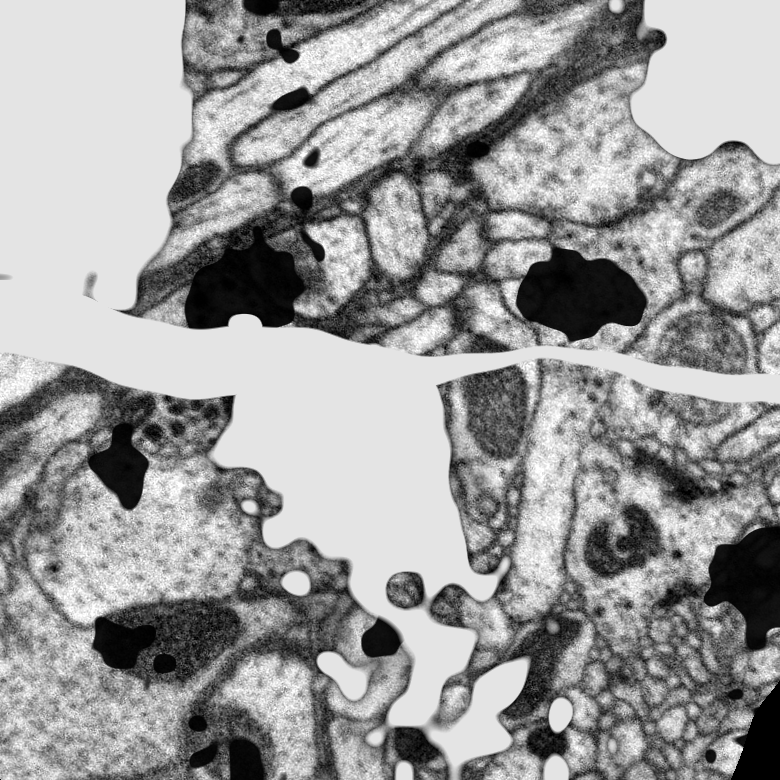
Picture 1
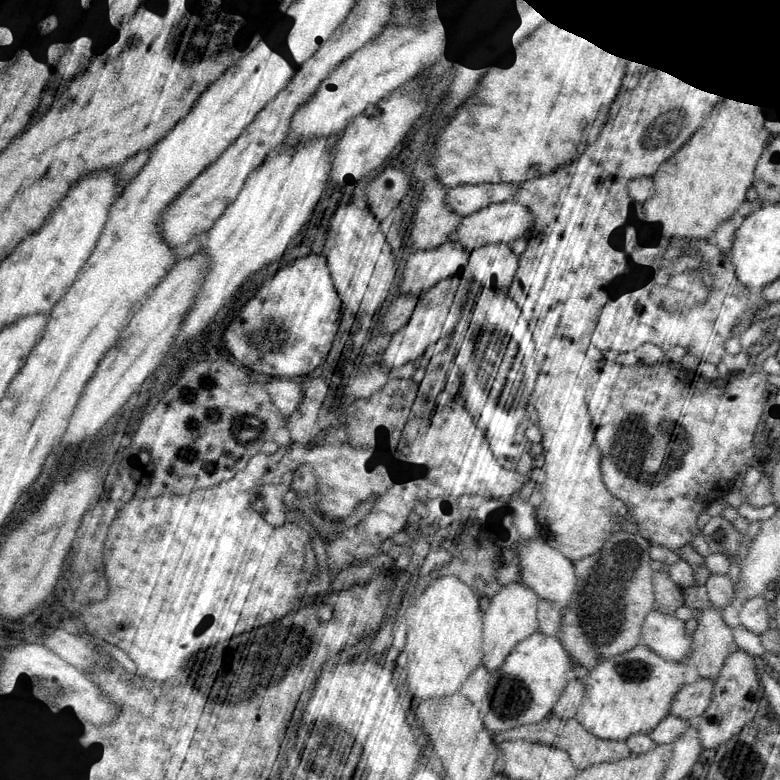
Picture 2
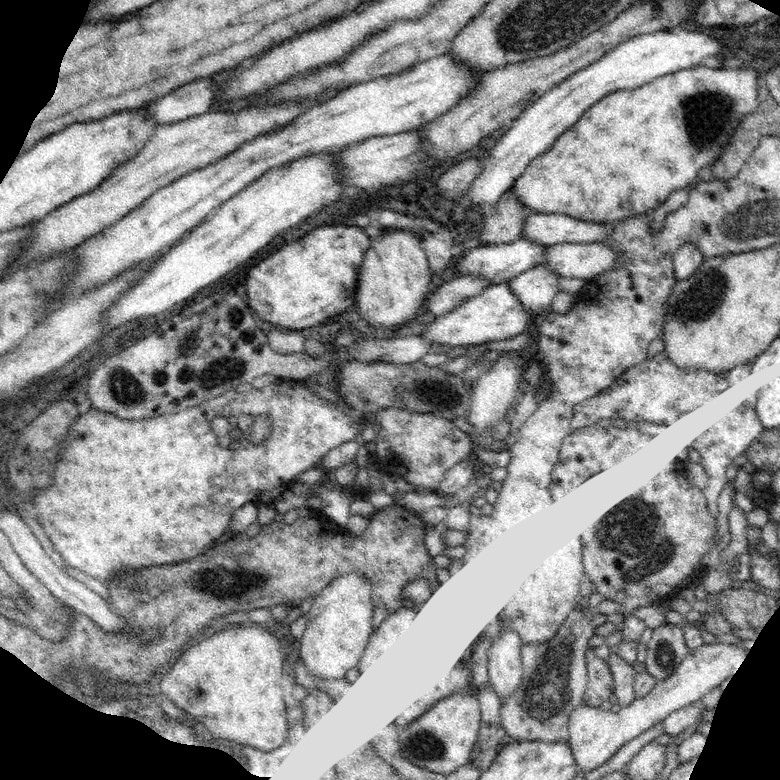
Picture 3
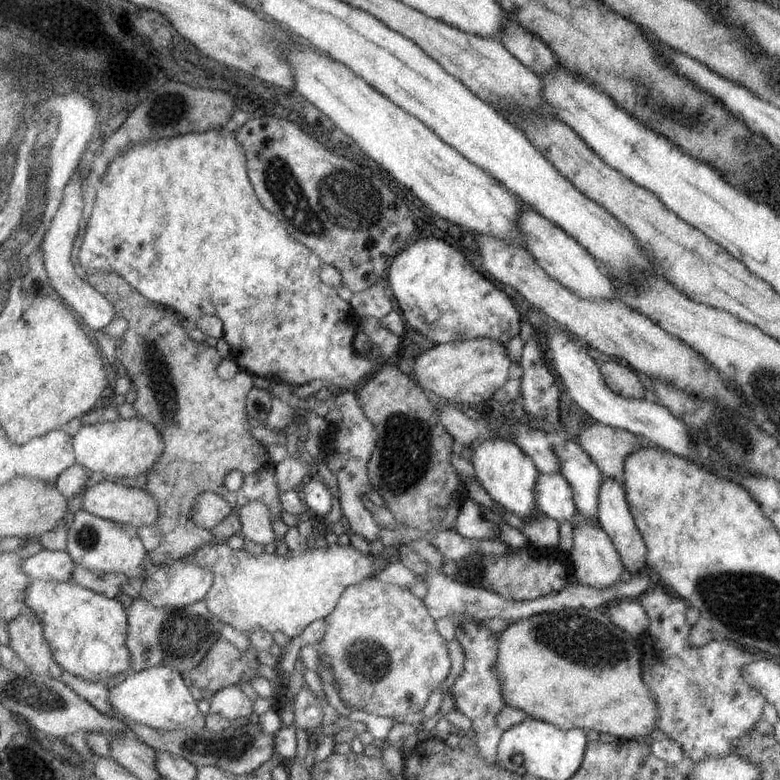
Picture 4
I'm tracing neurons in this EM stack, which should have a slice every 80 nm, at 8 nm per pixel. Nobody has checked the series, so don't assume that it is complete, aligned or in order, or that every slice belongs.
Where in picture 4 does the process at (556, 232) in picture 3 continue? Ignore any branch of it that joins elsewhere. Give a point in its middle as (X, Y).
(613, 514)

